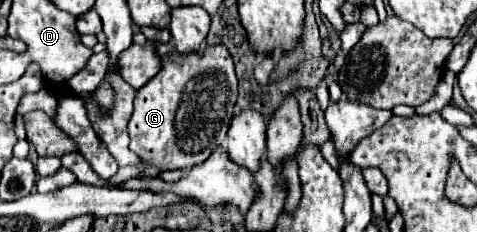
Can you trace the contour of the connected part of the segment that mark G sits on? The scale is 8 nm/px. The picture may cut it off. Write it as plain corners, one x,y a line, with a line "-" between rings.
216,44
194,54
172,50
162,56
160,72
136,92
134,112
128,120
130,150
142,160
136,166
118,169
108,184
134,178
142,168
154,164
160,170
190,170
202,164
226,138
234,104
238,100
238,80
226,46

